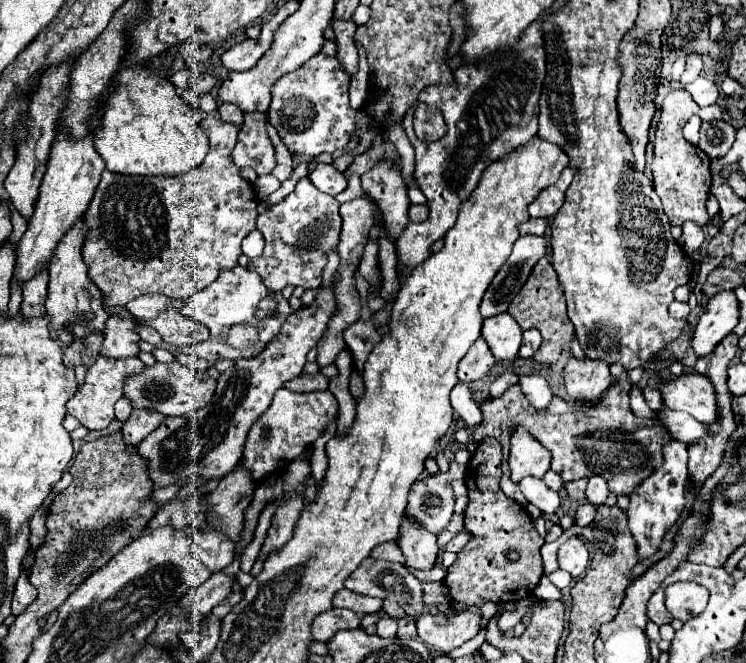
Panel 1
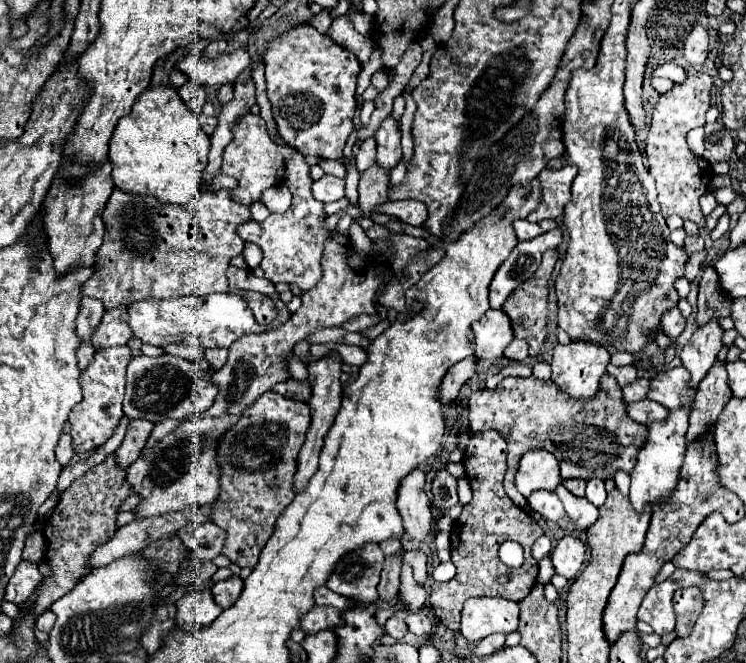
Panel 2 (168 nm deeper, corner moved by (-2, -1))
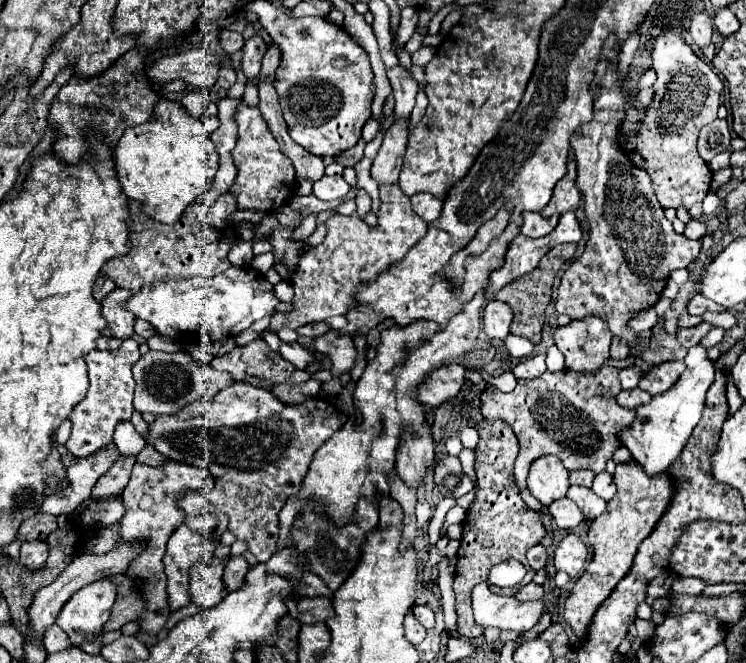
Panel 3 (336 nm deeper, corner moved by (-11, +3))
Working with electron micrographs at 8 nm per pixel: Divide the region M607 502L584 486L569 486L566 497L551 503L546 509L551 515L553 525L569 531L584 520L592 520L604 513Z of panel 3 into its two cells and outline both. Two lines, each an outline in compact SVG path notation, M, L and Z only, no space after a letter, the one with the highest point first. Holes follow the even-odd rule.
M569 486L566 497L574 501L581 511L584 512L586 520L590 520L591 522L596 517L599 517L601 513L604 513L607 505L607 502L592 492L591 488L584 486Z
M568 497L554 501L546 510L551 515L553 525L560 530L569 531L586 520L584 512Z

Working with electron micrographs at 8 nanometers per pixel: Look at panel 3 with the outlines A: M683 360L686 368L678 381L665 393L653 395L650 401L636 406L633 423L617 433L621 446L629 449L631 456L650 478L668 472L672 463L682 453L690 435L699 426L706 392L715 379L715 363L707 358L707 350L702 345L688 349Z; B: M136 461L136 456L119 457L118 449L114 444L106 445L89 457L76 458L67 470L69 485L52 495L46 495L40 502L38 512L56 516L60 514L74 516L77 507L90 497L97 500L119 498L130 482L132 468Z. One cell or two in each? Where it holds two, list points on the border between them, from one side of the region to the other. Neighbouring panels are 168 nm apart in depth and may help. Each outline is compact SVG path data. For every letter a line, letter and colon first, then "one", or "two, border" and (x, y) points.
A: one
B: two, border (119, 458), (94, 482), (91, 486), (90, 496)

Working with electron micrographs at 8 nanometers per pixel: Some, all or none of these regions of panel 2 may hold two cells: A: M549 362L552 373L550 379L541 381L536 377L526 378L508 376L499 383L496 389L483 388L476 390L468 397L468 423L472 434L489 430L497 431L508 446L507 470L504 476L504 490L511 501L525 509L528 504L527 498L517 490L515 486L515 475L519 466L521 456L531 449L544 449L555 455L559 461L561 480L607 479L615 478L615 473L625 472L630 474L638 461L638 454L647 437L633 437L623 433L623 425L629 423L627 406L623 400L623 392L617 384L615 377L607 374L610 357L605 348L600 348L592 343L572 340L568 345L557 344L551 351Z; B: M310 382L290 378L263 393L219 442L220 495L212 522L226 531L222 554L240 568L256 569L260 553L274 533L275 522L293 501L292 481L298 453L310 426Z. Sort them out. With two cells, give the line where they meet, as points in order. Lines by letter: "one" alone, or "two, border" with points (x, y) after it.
A: two, border (606, 374), (601, 378), (598, 390), (592, 398), (575, 397), (562, 390), (550, 377)
B: two, border (271, 390), (275, 390), (284, 396), (307, 402)

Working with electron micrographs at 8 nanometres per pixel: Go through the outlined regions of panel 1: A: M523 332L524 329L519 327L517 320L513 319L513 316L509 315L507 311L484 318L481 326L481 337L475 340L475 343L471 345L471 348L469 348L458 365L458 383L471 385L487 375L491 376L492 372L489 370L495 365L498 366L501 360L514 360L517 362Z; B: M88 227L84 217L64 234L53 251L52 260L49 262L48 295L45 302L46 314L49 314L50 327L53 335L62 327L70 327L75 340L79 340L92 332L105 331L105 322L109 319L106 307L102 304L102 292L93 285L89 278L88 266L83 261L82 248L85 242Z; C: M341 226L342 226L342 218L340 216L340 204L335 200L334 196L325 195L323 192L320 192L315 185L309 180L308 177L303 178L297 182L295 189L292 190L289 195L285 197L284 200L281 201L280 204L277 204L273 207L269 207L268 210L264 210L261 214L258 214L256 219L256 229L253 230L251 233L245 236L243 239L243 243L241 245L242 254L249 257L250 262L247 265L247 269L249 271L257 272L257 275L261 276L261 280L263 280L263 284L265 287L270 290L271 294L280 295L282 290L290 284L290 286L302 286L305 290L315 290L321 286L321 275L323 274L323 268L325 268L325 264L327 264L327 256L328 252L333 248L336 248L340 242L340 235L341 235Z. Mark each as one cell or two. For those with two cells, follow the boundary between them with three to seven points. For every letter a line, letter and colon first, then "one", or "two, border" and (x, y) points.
A: two, border (481, 336), (489, 350), (497, 363)
B: one
C: two, border (256, 228), (264, 240), (264, 246), (259, 257), (250, 259)

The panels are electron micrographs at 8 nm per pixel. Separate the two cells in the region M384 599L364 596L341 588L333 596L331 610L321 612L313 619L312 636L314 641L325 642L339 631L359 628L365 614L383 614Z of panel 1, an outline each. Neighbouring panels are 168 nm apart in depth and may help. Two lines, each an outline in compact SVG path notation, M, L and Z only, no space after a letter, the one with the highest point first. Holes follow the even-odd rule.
M343 587L336 592L336 596L333 596L332 606L347 609L355 612L359 617L365 617L365 614L383 614L383 601L384 599L350 592Z
M337 607L331 608L331 610L321 612L321 615L313 619L313 640L327 643L339 631L359 628L361 621L362 617L357 616L353 611Z

